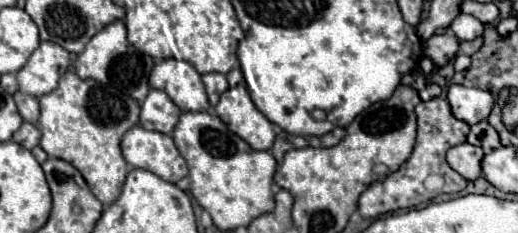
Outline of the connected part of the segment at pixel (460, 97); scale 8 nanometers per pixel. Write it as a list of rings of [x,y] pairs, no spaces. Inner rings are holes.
[[[451,85],[447,97],[449,97],[451,113],[469,125],[475,125],[475,123],[487,119],[491,113],[491,107],[493,107],[491,93],[475,89],[475,87]]]

